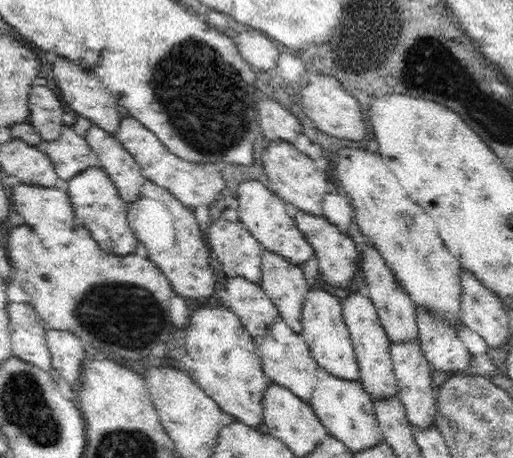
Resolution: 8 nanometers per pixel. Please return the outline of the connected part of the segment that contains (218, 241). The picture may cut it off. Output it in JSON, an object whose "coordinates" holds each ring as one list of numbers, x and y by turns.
{"coordinates":[[225,218,213,221,207,229,211,251,228,278,241,277,257,286,262,280,262,258,264,251,239,222]]}

